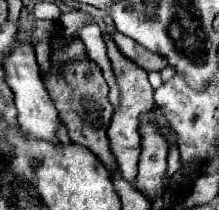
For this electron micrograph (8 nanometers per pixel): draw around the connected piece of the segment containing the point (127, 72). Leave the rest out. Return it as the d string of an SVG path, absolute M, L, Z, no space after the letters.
M104 35L106 39L106 47L108 47L108 57L112 61L112 69L114 75L118 79L120 85L120 107L114 111L114 117L110 121L110 129L108 129L108 141L110 141L110 151L114 151L118 169L122 173L124 179L134 183L134 177L138 173L138 157L142 151L142 141L140 141L140 113L146 109L154 109L154 99L152 99L152 85L148 83L148 73L138 69L138 65L134 65L130 59L122 57L122 53L118 51L118 47L114 45L110 35Z

